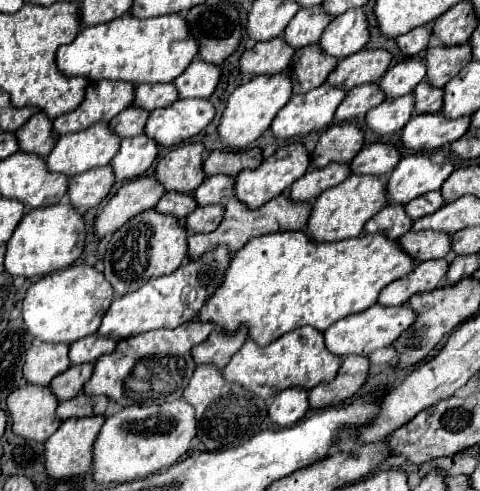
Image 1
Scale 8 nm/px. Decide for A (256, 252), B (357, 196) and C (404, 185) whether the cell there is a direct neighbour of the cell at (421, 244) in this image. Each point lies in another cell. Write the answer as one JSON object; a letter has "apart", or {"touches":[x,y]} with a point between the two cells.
{"A":{"touches":[405,252]},"B":"apart","C":"apart"}

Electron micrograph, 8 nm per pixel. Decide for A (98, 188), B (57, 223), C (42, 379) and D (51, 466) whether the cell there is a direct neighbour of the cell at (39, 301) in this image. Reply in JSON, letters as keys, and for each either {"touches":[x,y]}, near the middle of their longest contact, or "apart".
{"A":"apart","B":{"touches":[57,270]},"C":{"touches":[51,343]},"D":"apart"}

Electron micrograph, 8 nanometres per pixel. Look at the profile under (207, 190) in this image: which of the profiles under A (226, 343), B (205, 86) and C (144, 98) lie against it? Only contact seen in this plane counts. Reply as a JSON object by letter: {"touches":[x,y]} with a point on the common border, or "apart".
{"A":"apart","B":"apart","C":"apart"}

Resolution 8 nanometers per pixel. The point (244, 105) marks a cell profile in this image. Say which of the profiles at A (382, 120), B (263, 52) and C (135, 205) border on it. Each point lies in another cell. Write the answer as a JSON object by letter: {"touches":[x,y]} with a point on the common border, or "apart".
{"A":"apart","B":{"touches":[264,75]},"C":"apart"}

